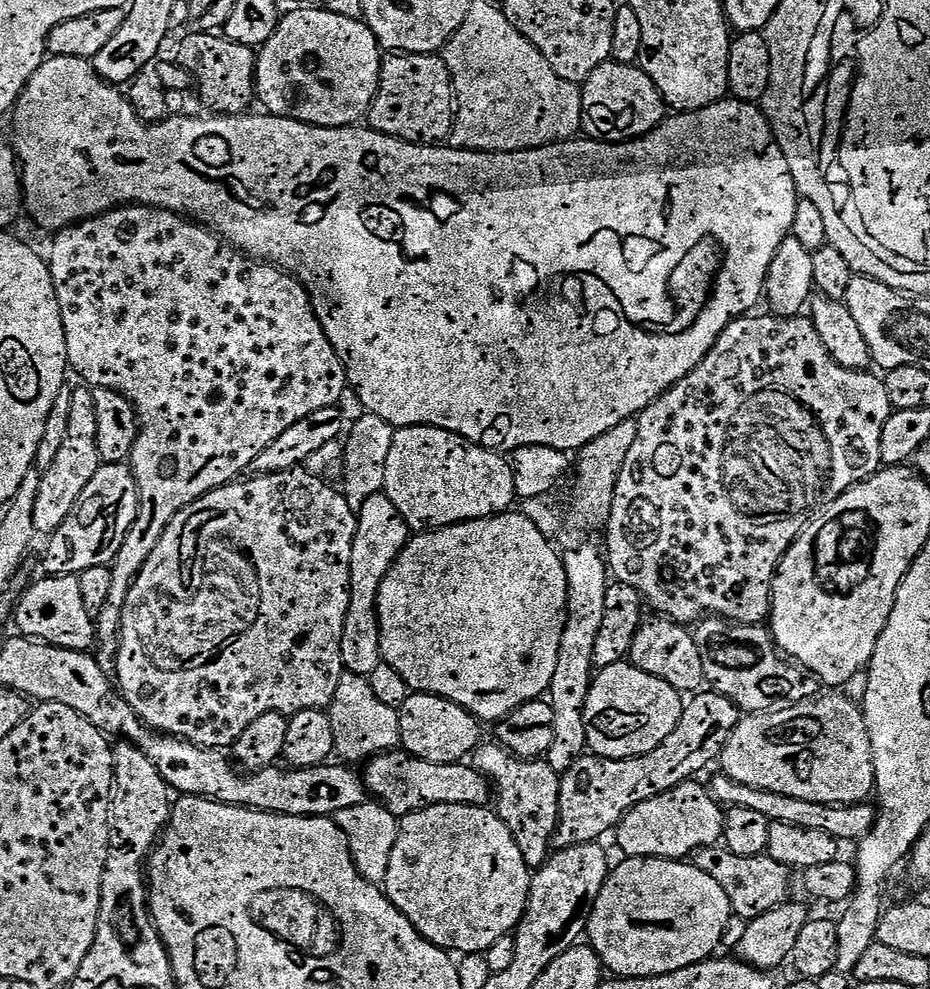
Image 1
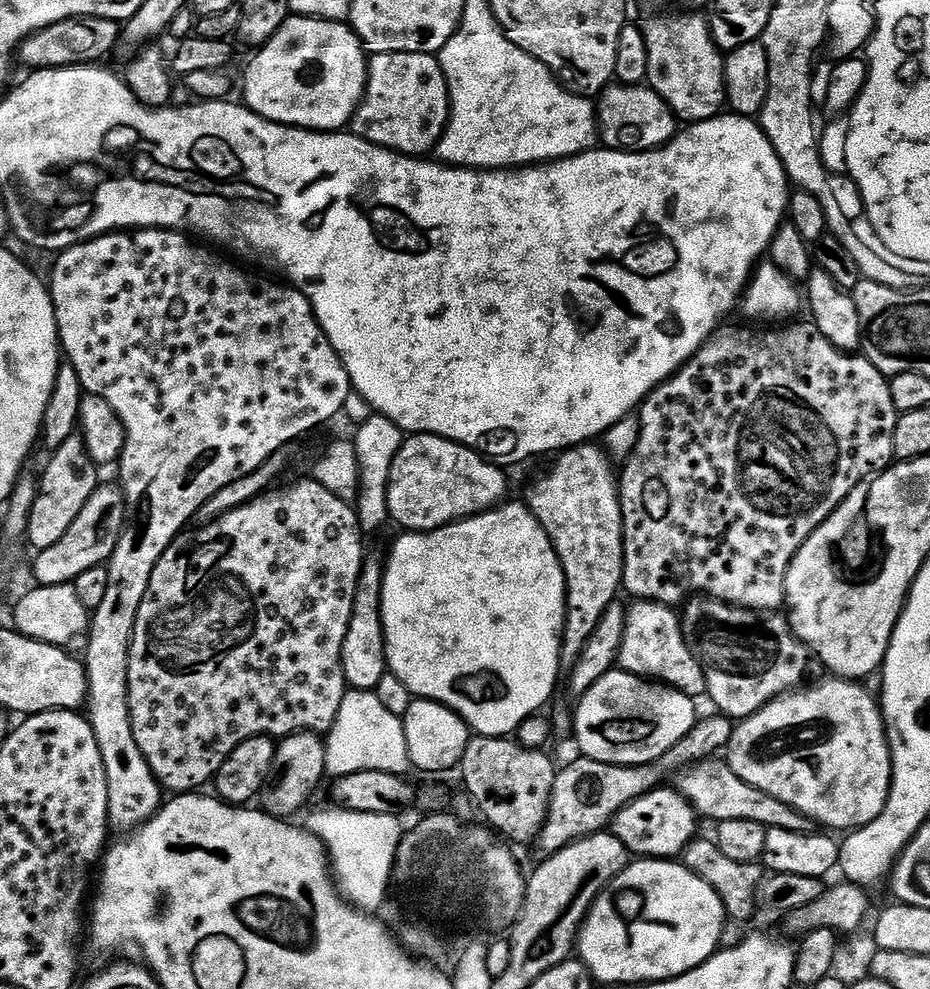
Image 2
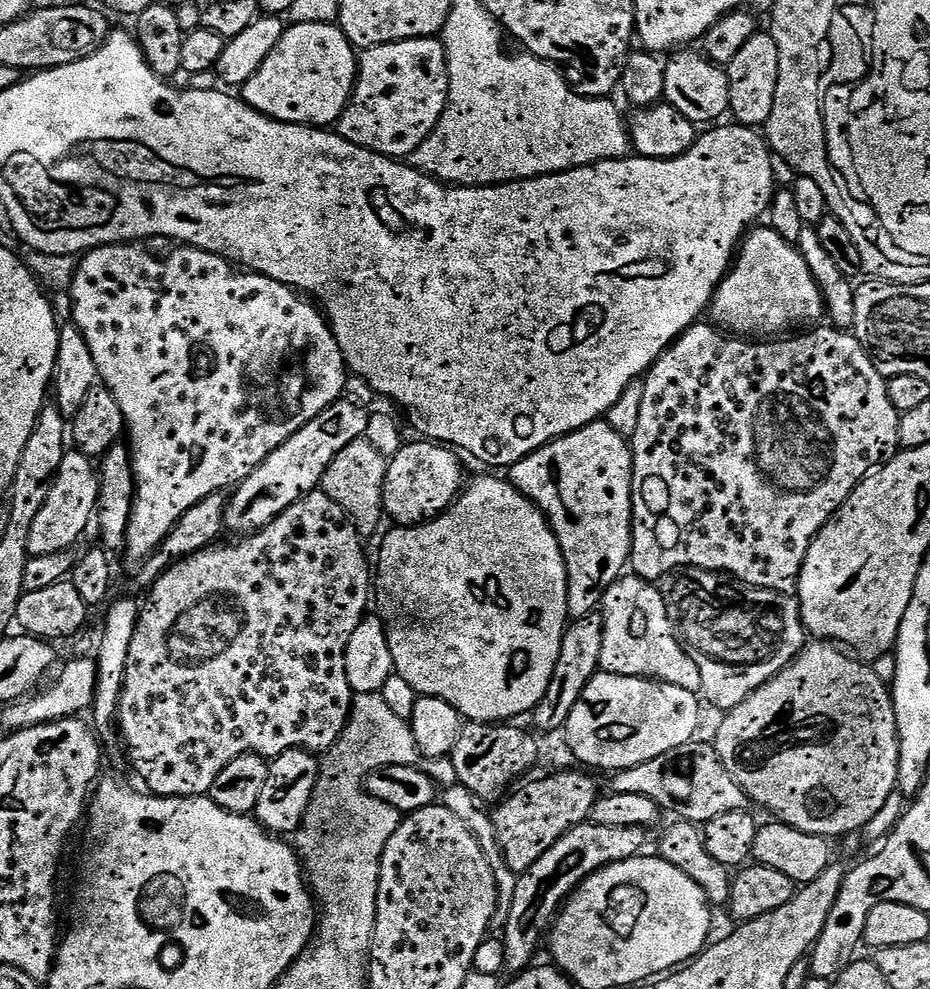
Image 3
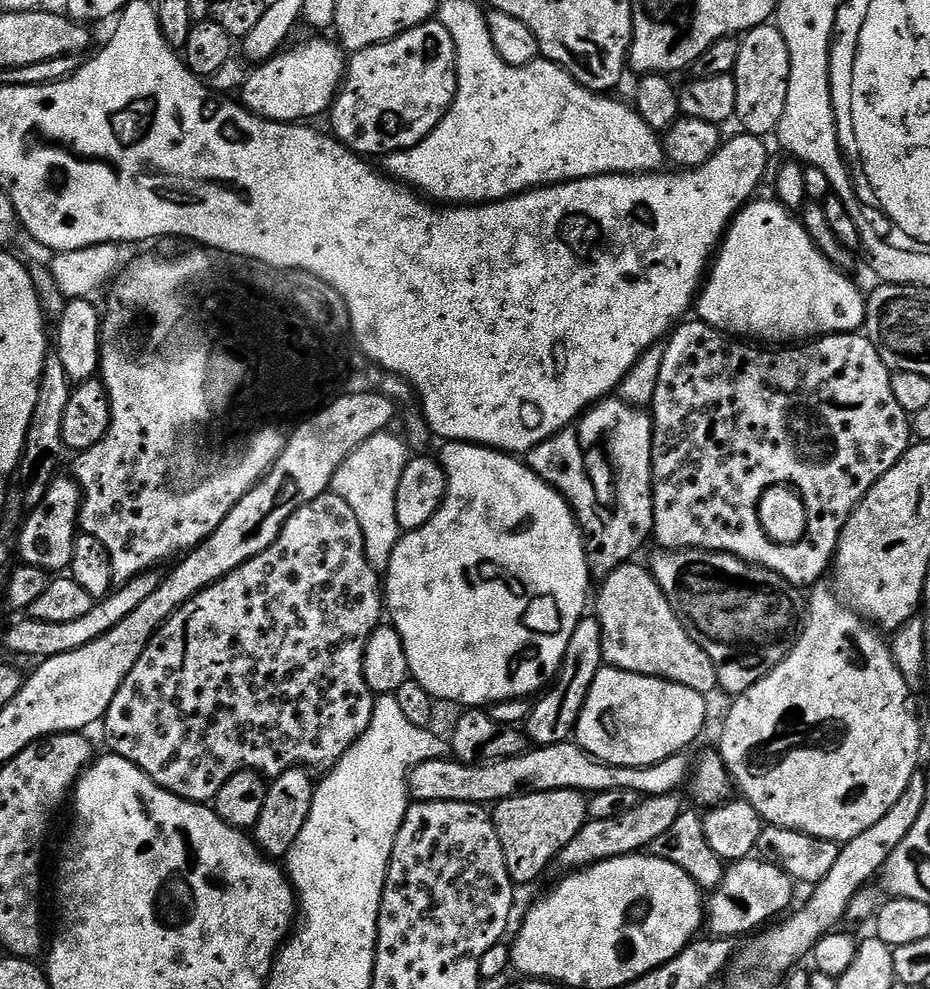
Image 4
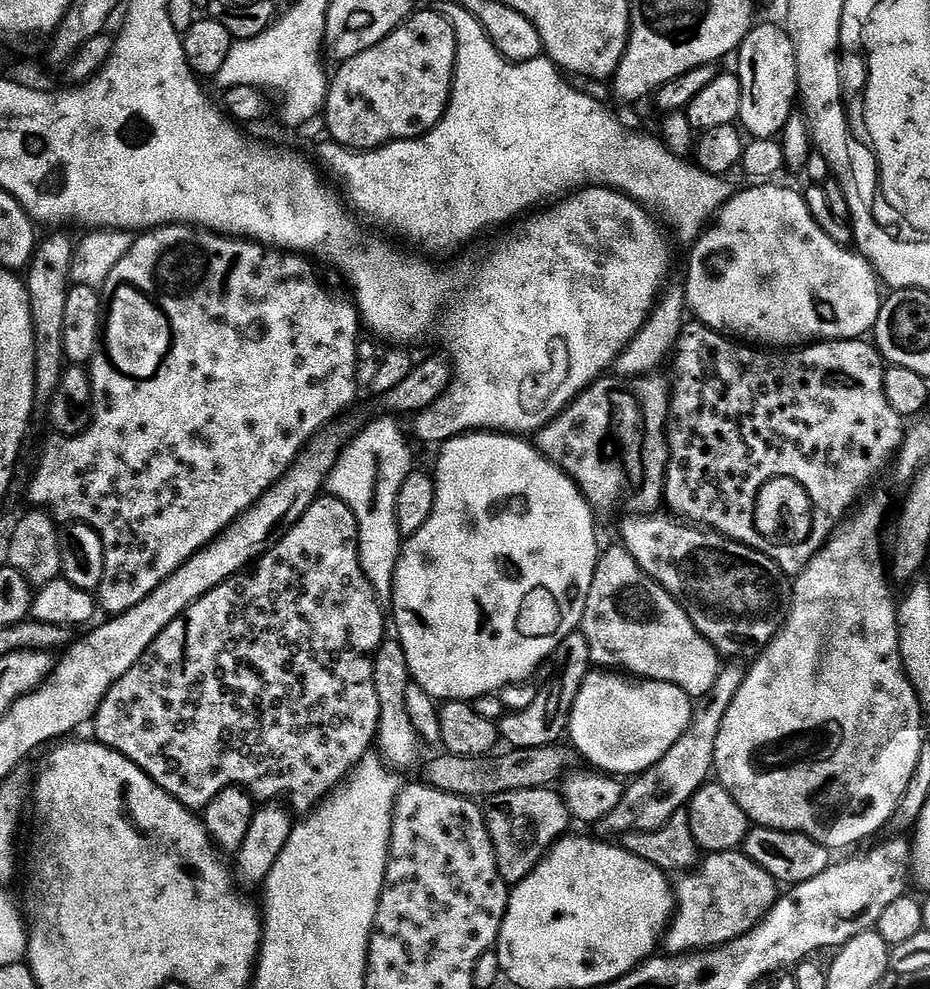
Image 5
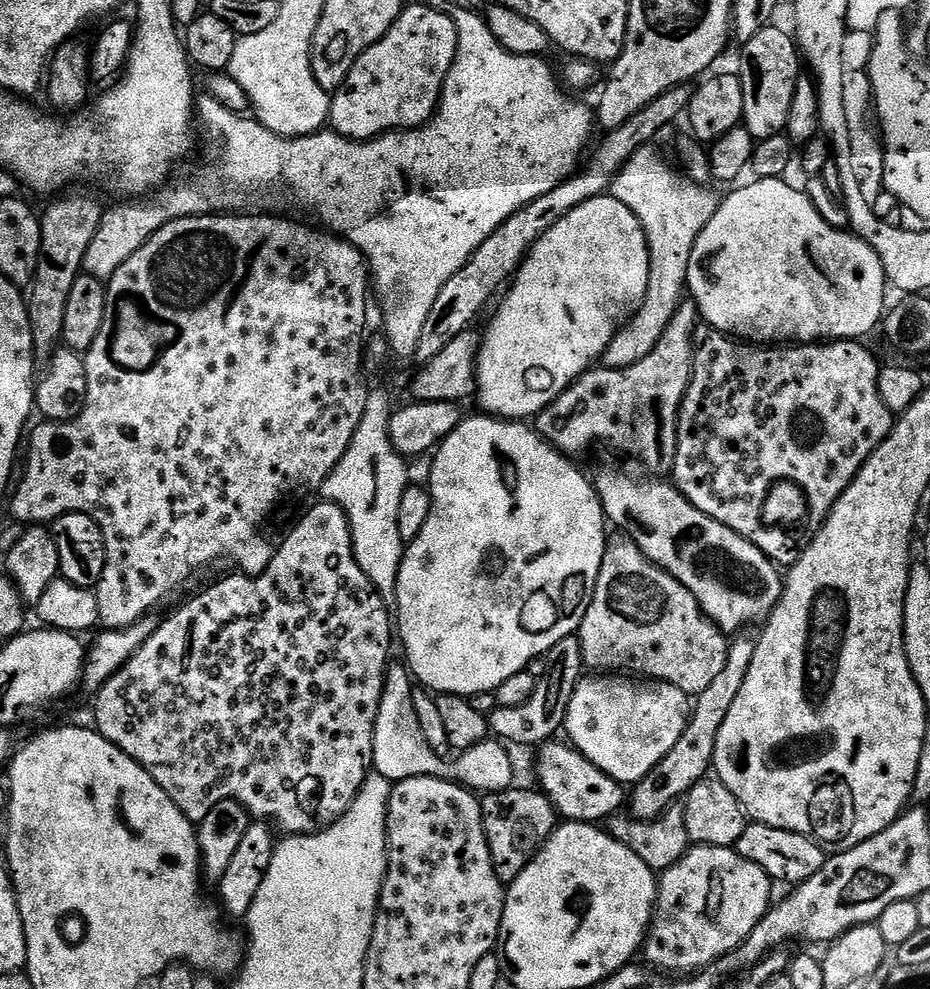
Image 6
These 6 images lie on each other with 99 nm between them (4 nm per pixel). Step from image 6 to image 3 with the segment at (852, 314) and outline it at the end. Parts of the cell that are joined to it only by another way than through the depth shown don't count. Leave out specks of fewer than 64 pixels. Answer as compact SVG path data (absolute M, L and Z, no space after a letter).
M761 226L753 227L751 229L751 231L749 231L748 235L744 237L744 239L743 239L743 241L742 241L742 243L738 249L738 255L735 257L734 263L733 263L728 275L724 277L723 282L718 286L718 290L716 291L716 296L715 296L715 298L712 299L712 302L710 305L711 323L713 325L715 325L715 327L723 330L725 333L735 334L737 337L740 337L740 338L772 338L772 337L775 337L777 334L787 333L787 332L784 332L787 330L787 328L796 328L799 326L799 324L808 324L809 323L808 325L811 325L813 322L816 322L816 321L811 322L811 320L816 320L819 318L819 316L823 317L825 315L825 312L826 312L826 309L824 307L824 295L820 293L819 286L816 285L814 278L810 274L810 266L806 266L806 262L802 258L802 254L800 253L799 247L797 247L797 245L794 245L794 244L787 244L787 242L785 240L783 240L782 237L779 236L779 234L777 232L775 232L775 230L772 227L770 227L770 226L764 226L764 228L760 228L760 227Z

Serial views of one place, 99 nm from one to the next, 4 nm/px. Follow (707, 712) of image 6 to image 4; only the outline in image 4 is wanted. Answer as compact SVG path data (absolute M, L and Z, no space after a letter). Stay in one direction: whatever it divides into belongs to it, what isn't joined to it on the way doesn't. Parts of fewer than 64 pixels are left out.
M679 795L671 796L646 796L639 802L633 803L622 814L605 820L588 820L570 838L570 842L557 854L554 864L561 868L561 873L571 874L579 872L581 868L588 868L603 860L613 860L619 856L630 856L643 853L654 842L654 838L666 834L670 826L679 818L682 811Z

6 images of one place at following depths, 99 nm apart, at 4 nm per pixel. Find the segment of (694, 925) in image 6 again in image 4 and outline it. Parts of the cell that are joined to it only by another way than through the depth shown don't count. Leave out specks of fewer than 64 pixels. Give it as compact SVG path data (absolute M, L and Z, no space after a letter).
M759 858L729 863L719 884L707 893L706 928L716 938L747 937L775 921L785 911L783 908L792 900L792 888L794 881L785 872Z

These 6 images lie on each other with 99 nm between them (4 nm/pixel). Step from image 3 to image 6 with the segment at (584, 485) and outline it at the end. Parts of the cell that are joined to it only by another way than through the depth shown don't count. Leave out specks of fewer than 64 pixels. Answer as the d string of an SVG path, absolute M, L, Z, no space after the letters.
M690 298L681 299L678 310L674 318L670 318L670 326L666 326L658 346L650 350L650 354L646 354L642 362L625 368L596 366L585 372L552 405L543 408L540 415L535 417L536 431L553 448L569 458L577 458L576 456L582 455L587 448L594 447L601 440L606 447L641 460L652 471L649 473L671 473L672 463L676 457L676 423L692 377L692 353L696 329L700 323L700 312L696 309L696 303Z

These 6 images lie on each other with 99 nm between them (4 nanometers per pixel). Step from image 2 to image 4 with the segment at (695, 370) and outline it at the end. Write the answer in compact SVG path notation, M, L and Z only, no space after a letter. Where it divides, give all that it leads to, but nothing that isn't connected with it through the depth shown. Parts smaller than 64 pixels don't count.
M692 318L689 324L683 324L667 337L668 344L663 345L662 368L658 370L658 382L654 386L654 398L650 405L652 478L659 484L652 490L654 540L664 550L701 548L703 552L725 552L748 564L756 564L759 568L778 574L787 584L797 589L807 589L819 581L816 579L827 568L829 571L836 543L840 540L840 531L848 521L849 514L858 507L860 499L903 458L910 447L910 416L902 410L902 406L898 406L898 402L894 402L894 392L890 390L892 372L882 362L878 350L868 341L867 335L856 332L825 334L799 346L765 350L763 347L729 338L699 318Z

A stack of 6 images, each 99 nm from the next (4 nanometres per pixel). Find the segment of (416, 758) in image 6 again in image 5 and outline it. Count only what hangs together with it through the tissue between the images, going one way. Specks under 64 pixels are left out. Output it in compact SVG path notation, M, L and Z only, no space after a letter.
M385 639L375 656L372 657L372 665L374 666L374 690L378 690L378 706L380 707L379 753L393 769L408 768L416 760L418 737L414 726L410 726L410 714L406 714L406 690L410 677L406 654L402 650L399 639Z

